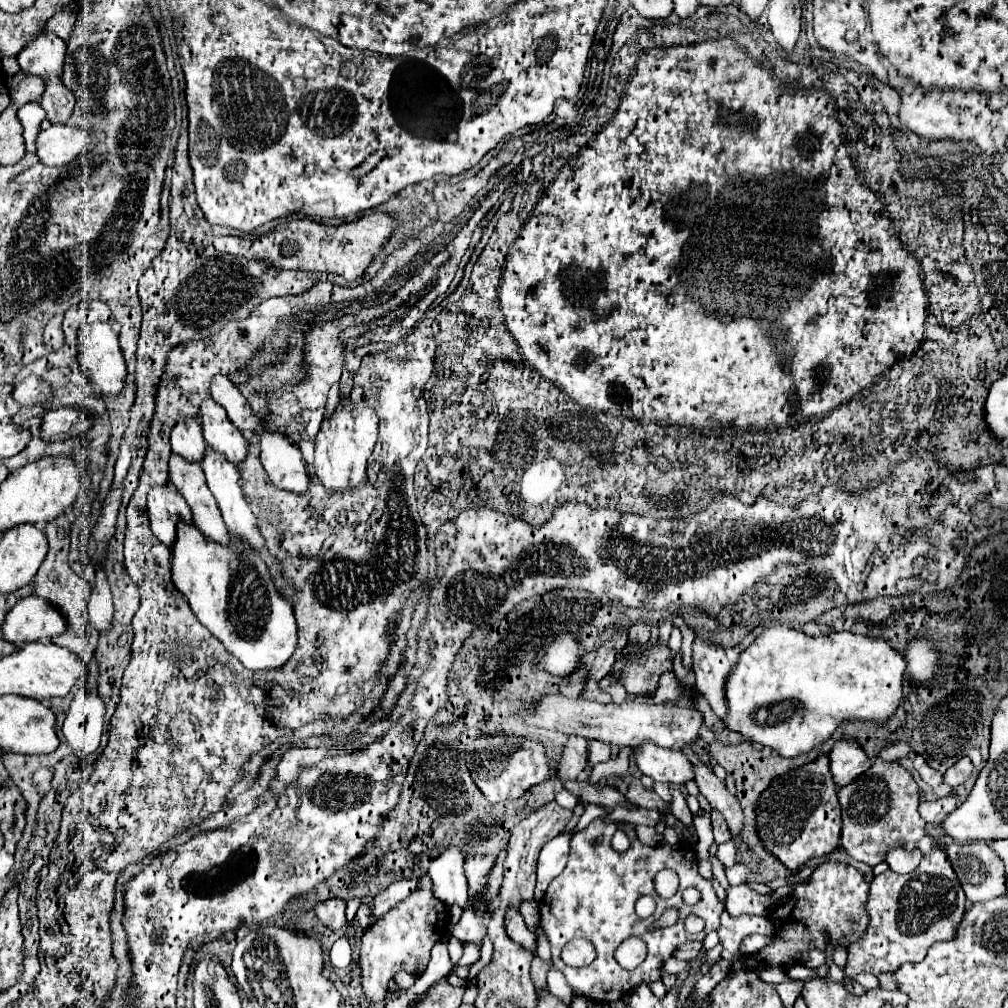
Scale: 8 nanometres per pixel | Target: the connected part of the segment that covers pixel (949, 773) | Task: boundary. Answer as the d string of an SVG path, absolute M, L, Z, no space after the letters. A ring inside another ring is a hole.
M966 756L966 758L958 760L950 770L946 770L946 774L944 774L944 782L946 782L950 788L956 788L956 786L964 784L964 782L970 778L972 768L974 768L974 766L972 766L970 758Z

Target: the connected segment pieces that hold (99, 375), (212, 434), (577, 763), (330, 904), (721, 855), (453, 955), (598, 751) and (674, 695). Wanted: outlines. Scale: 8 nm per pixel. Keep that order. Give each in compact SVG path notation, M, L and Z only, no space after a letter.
M94 322L78 330L78 362L80 370L102 390L104 396L116 398L126 388L126 360L120 348L118 332L110 324Z
M212 398L202 402L200 406L200 424L204 430L204 440L206 444L224 454L228 462L232 462L236 468L246 460L248 454L248 442L246 438L238 432L238 428L226 418L226 412L222 406L218 406Z
M570 736L564 744L564 756L558 766L558 780L576 780L586 766L586 740L582 736Z
M338 898L326 900L326 902L318 904L314 910L316 910L318 918L322 920L322 924L326 928L330 928L330 930L340 930L340 928L344 928L348 924L348 920L344 916L344 910L346 910L344 900L338 900Z
M728 840L728 842L724 842L724 844L718 844L716 858L718 858L726 868L732 868L732 866L736 864L736 848L734 848L734 842Z
M450 938L448 940L448 952L450 952L450 960L452 960L454 968L456 968L458 960L462 958L462 942L458 938Z
M592 742L590 746L590 760L596 762L606 762L611 759L611 748L602 742Z
M664 672L664 674L660 676L660 682L658 682L658 684L659 686L651 698L653 703L678 702L678 696L680 696L680 688L678 688L678 686L680 686L680 680L676 678L674 672Z

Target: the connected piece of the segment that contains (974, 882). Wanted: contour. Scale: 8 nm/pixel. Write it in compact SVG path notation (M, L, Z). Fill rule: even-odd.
M984 842L972 844L940 844L940 850L948 856L962 890L970 902L988 902L1004 896L1002 864L994 850Z

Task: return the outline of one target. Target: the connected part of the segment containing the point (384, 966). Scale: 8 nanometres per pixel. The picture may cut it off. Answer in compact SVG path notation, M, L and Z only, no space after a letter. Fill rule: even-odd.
M422 876L418 880L418 888L408 898L404 898L398 906L394 906L376 924L372 924L370 930L362 934L360 970L362 970L362 990L368 1002L378 1004L384 1000L388 982L396 972L406 970L414 978L424 974L430 962L432 946L446 932L448 920L444 912L448 912L448 906L434 896L432 880L428 876Z

